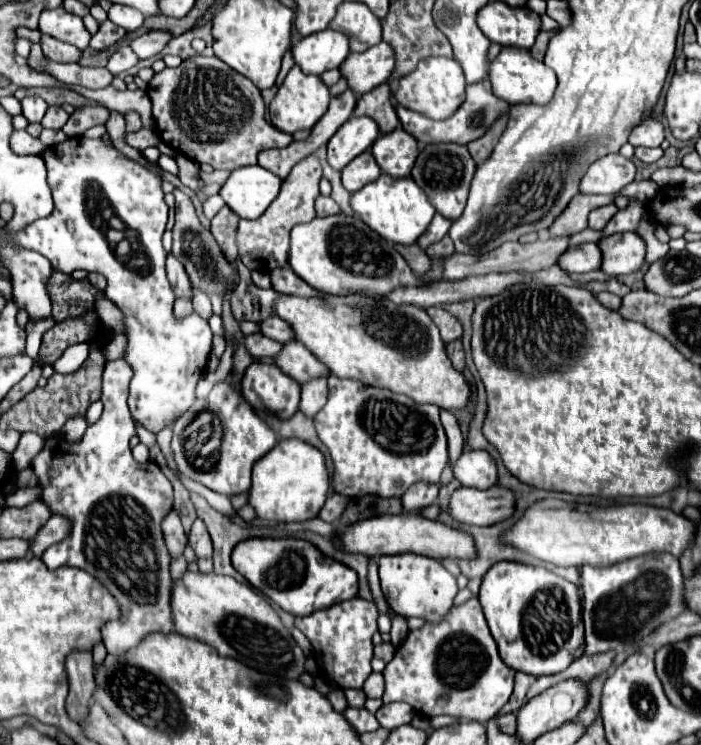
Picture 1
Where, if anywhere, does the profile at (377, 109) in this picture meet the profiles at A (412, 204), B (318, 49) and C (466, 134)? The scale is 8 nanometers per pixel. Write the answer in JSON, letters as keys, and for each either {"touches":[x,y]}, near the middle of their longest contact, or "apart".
{"A":"apart","B":"apart","C":{"touches":[396,114]}}

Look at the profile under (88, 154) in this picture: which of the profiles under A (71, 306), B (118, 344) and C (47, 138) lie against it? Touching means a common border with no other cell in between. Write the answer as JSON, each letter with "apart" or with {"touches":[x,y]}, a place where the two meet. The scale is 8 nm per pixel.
{"A":{"touches":[63,272]},"B":{"touches":[126,345]},"C":{"touches":[57,143]}}

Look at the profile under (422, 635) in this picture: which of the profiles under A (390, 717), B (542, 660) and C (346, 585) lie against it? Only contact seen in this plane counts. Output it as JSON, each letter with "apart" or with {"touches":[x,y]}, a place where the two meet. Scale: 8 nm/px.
{"A":{"touches":[403,701]},"B":{"touches":[493,637]},"C":"apart"}

